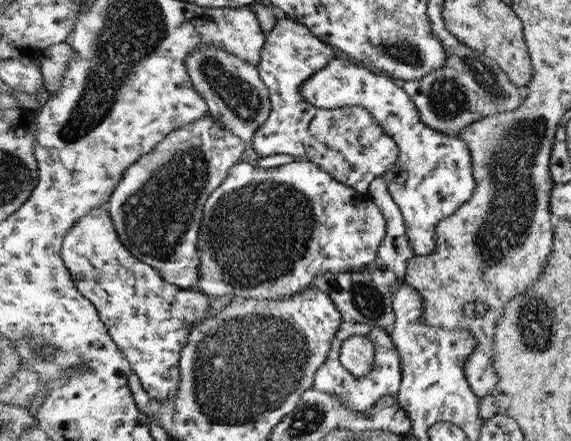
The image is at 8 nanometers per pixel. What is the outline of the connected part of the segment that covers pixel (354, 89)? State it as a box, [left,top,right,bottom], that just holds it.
[300,55,477,257]

